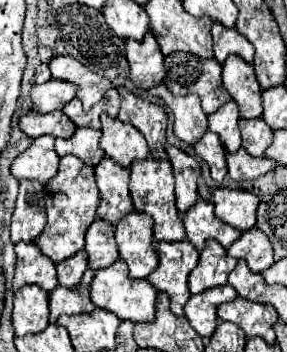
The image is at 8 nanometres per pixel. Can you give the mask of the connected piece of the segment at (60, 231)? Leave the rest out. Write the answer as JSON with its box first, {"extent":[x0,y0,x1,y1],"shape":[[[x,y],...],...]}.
{"extent":[34,155,98,263],"shape":[[[74,155],[62,157],[56,177],[44,187],[44,201],[48,221],[40,237],[36,237],[34,245],[38,245],[38,249],[48,255],[54,263],[60,263],[84,249],[84,235],[90,223],[96,219],[94,211],[98,207],[98,189],[94,183],[94,167],[86,167]]]}

